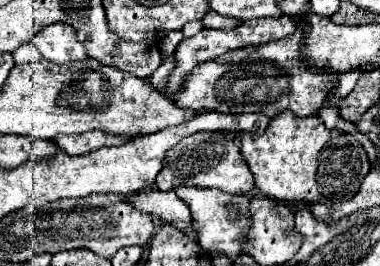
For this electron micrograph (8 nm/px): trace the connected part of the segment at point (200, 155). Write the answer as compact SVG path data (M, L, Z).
M197 132L185 140L181 140L175 148L169 150L165 156L165 168L157 174L157 188L171 190L179 184L187 186L201 186L201 188L217 188L229 194L247 194L253 190L253 174L245 164L239 144L225 136L215 136L211 132Z

